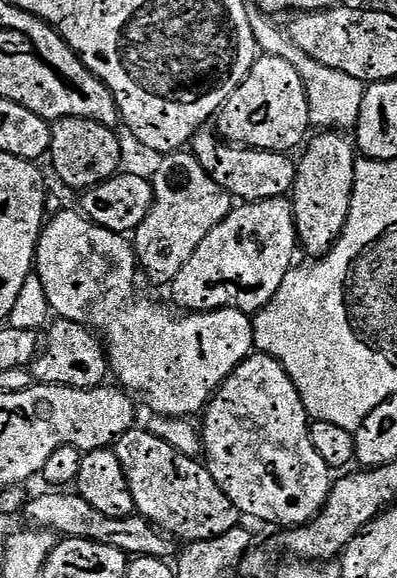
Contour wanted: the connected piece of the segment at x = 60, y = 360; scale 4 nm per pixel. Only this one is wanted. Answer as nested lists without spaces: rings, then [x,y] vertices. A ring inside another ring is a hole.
[[[54,319],[43,336],[43,347],[31,365],[32,379],[38,384],[61,384],[64,388],[100,388],[110,375],[109,357],[102,337],[83,324]]]

